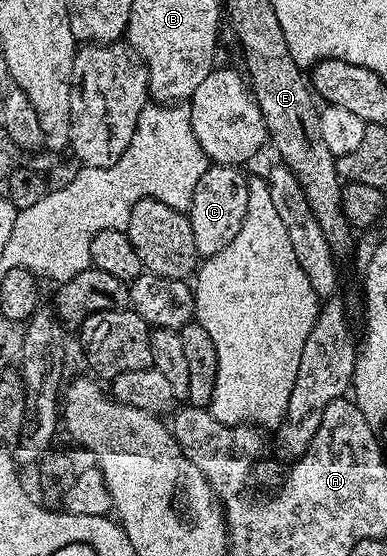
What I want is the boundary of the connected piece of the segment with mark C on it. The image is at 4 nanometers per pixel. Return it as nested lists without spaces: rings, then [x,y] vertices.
[[[207,166],[204,177],[196,181],[196,193],[192,193],[190,202],[190,224],[192,234],[196,237],[196,249],[199,256],[209,257],[220,253],[240,233],[240,225],[244,225],[244,213],[248,213],[248,185],[250,179],[241,166],[224,167]]]

